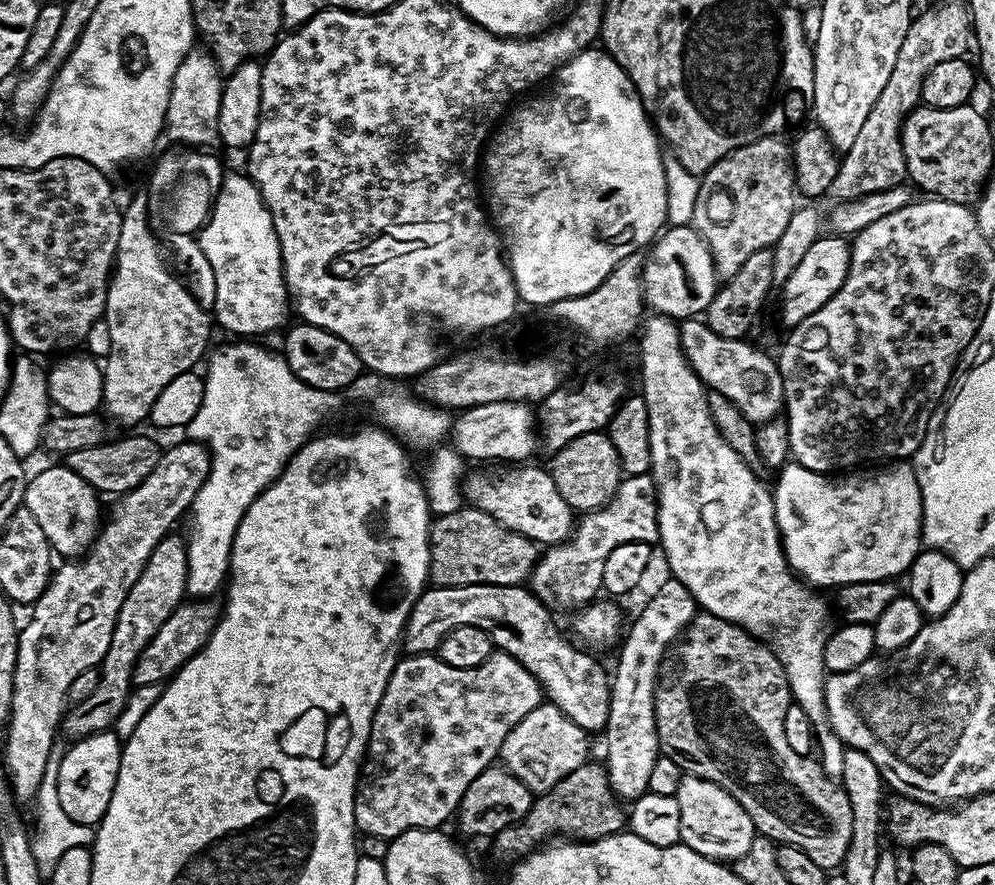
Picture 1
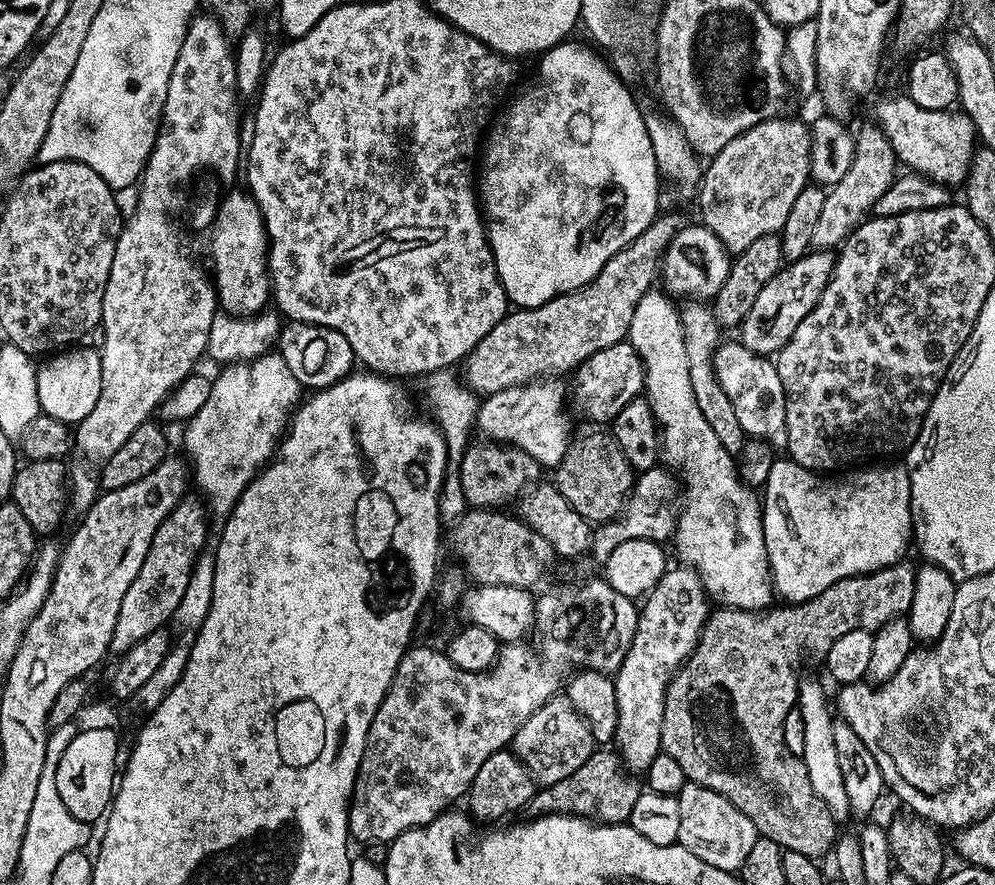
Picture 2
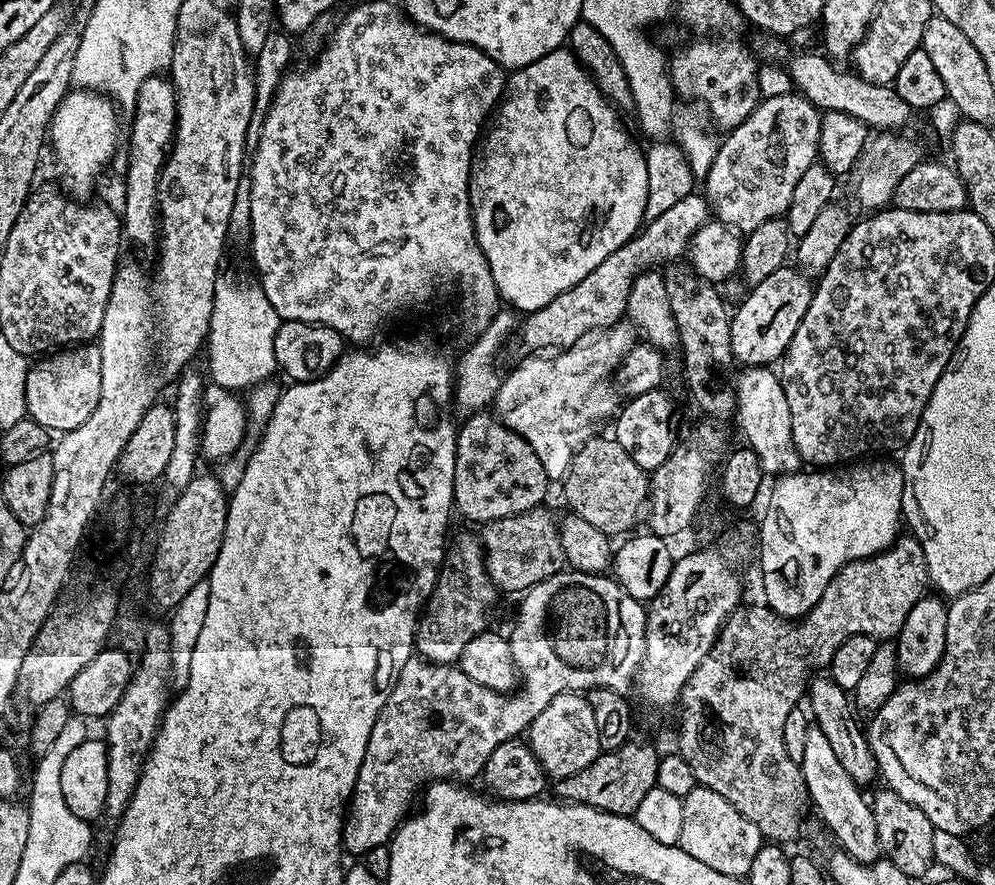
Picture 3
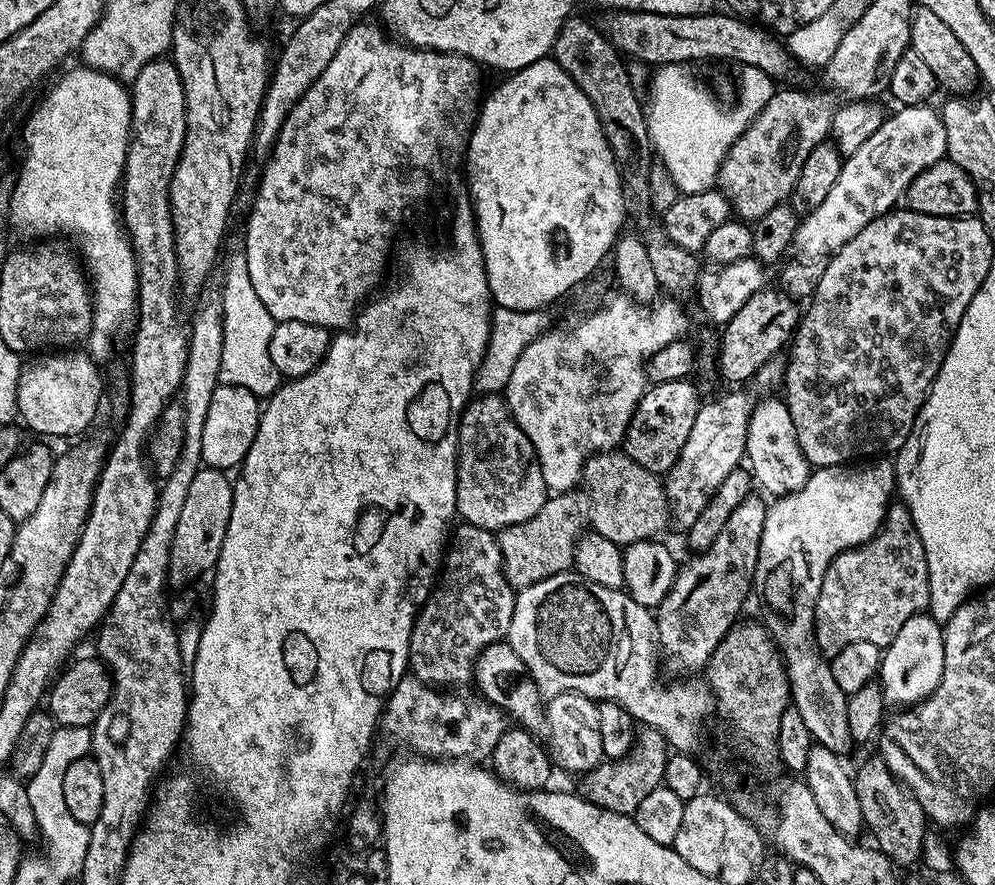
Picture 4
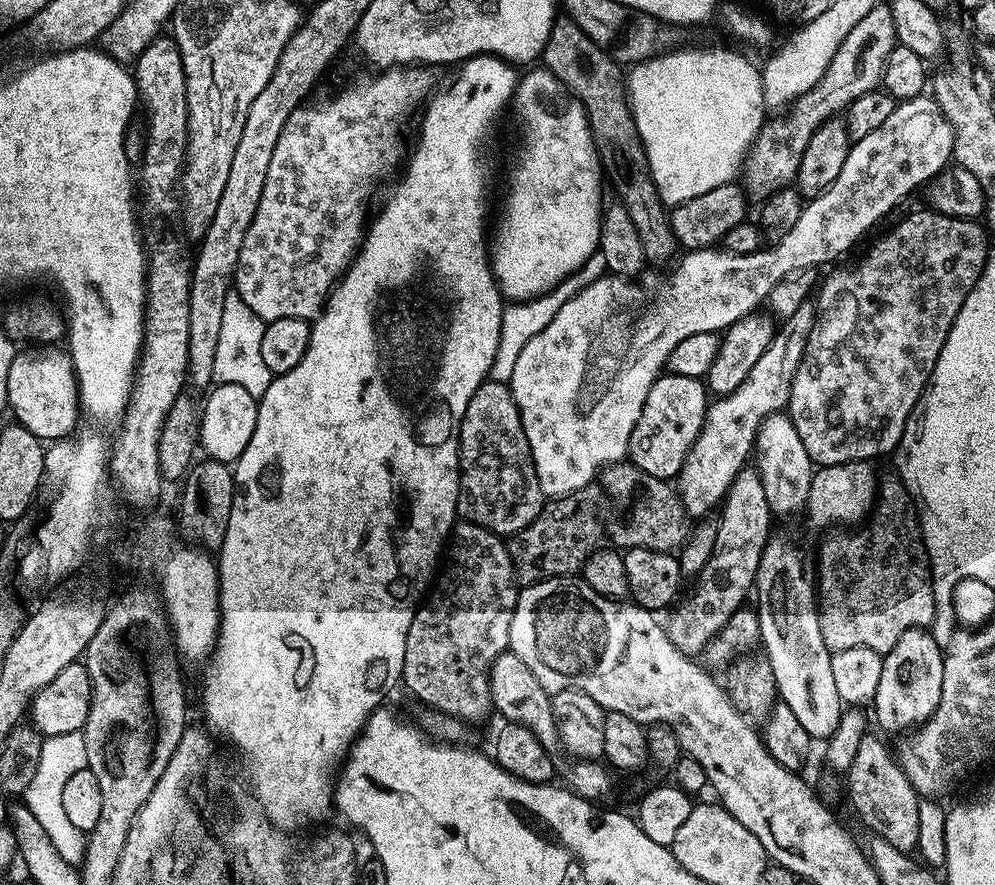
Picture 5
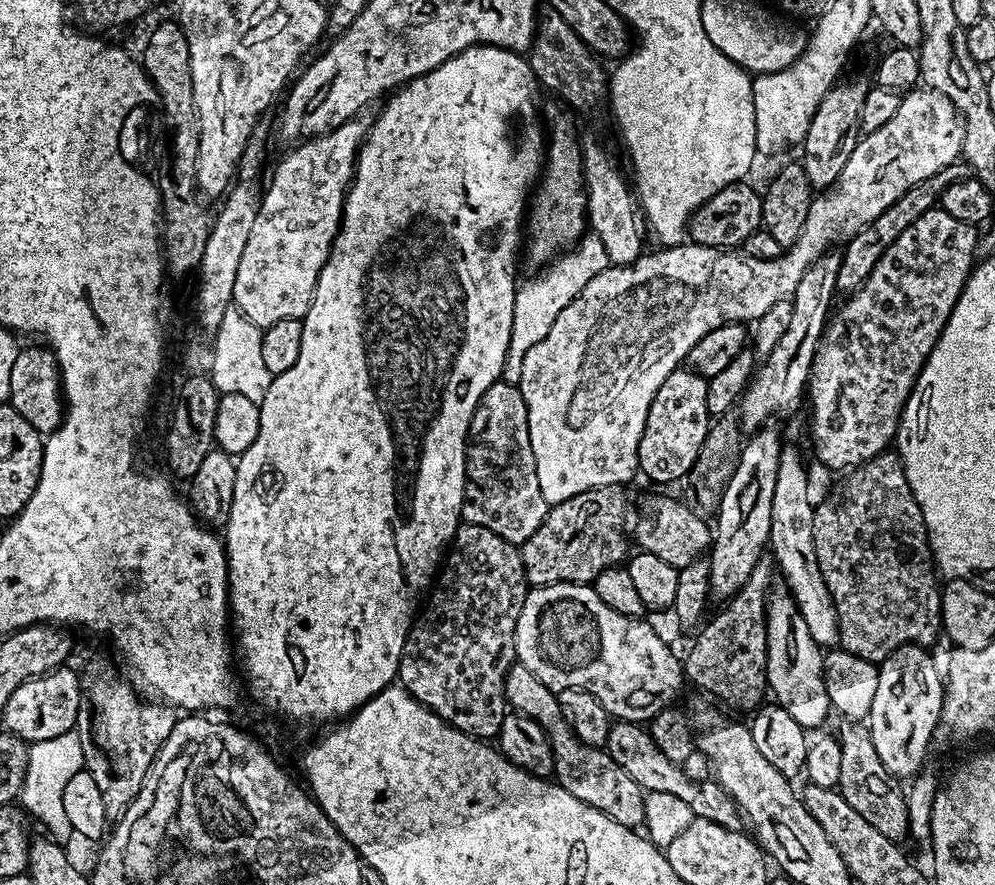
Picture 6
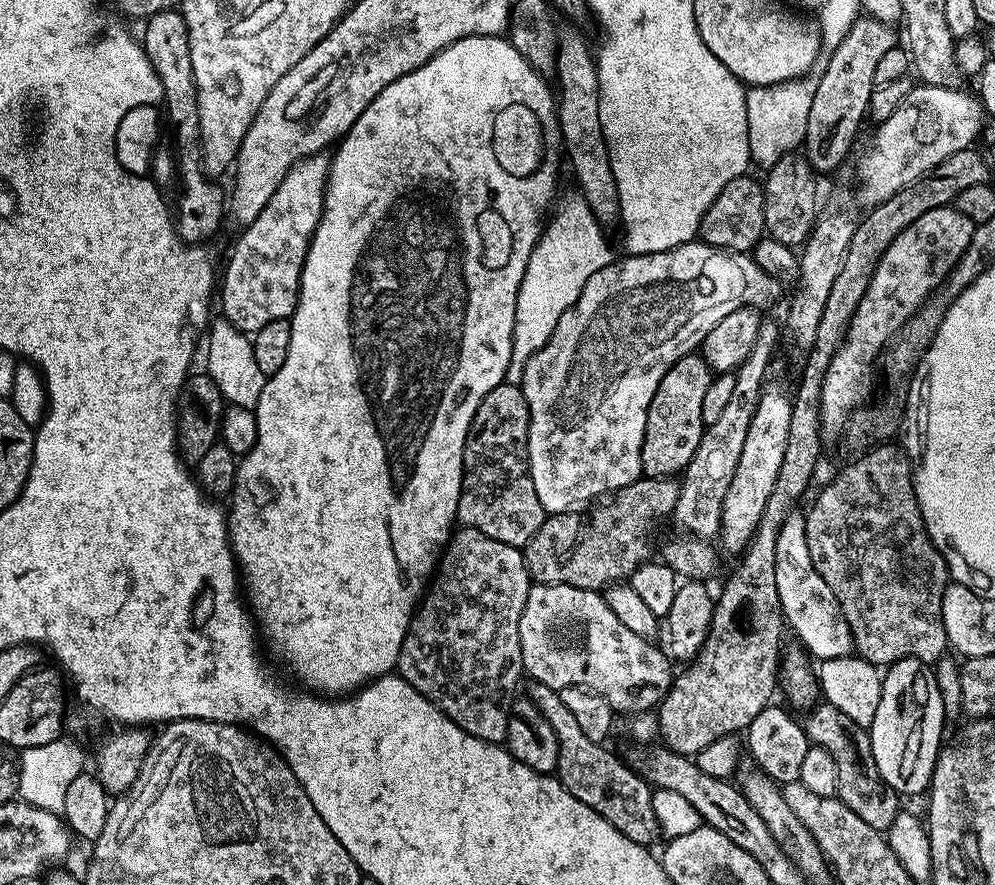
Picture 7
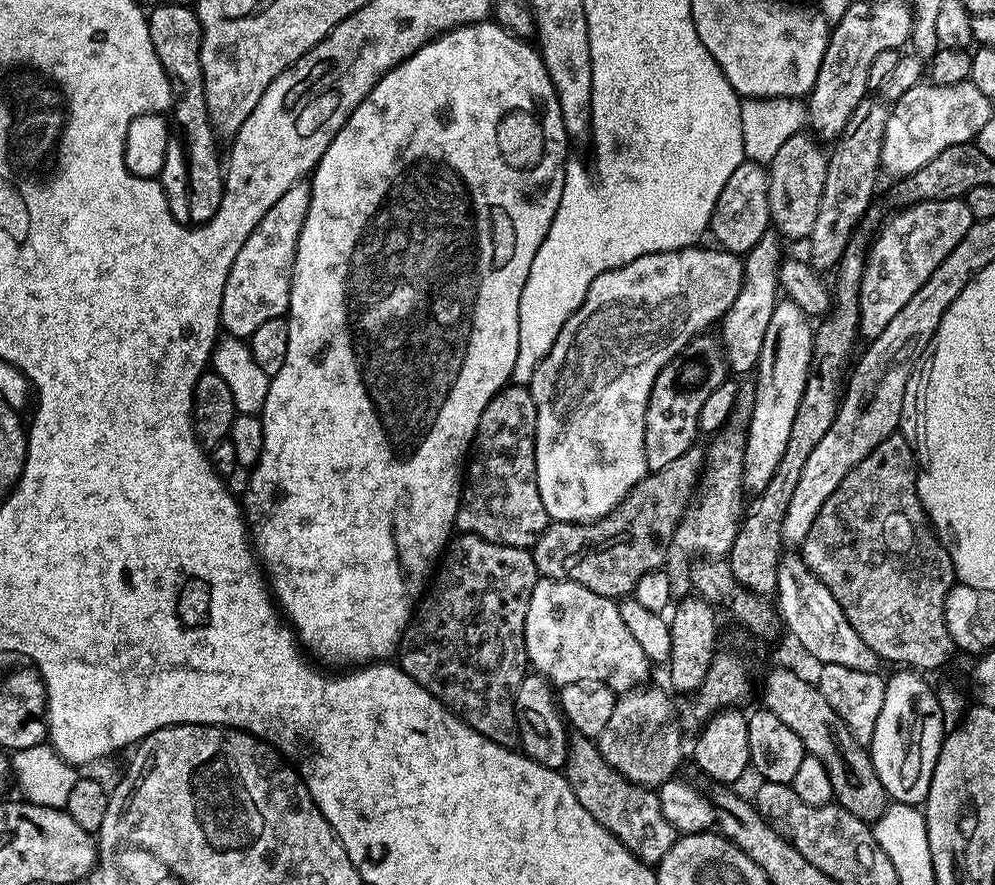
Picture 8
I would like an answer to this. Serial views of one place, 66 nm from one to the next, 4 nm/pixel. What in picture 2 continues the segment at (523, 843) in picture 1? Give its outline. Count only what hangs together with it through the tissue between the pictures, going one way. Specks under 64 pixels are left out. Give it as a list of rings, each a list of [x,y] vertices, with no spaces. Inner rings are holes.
[[[594,750],[590,758],[574,774],[562,778],[559,782],[543,785],[532,795],[532,801],[528,803],[527,811],[533,817],[538,816],[580,816],[583,820],[590,820],[598,824],[627,824],[632,819],[634,802],[638,802],[642,791],[642,784],[636,780],[629,769],[625,768],[623,760],[612,750]]]

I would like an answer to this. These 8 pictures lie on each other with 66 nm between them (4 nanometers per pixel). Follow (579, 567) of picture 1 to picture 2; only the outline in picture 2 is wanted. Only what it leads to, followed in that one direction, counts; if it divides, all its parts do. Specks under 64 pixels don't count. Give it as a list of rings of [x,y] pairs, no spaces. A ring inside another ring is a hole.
[[[657,466],[639,473],[624,502],[623,512],[615,520],[609,520],[607,524],[601,524],[595,529],[590,556],[593,556],[596,562],[602,562],[614,550],[614,546],[627,540],[671,541],[676,531],[674,509],[677,504],[678,480],[667,467]]]

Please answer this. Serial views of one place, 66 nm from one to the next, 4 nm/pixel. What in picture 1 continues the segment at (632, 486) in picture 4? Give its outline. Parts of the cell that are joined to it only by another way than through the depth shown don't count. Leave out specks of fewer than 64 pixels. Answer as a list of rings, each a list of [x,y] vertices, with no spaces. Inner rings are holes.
[[[607,431],[587,432],[562,446],[551,457],[550,471],[554,482],[560,485],[562,498],[577,513],[592,512],[601,508],[618,490],[622,479],[618,452],[610,442]]]

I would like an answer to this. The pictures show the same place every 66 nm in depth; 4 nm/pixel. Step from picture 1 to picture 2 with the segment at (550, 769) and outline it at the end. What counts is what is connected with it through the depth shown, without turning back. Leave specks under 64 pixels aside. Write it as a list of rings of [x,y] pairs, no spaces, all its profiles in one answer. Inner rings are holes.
[[[557,694],[534,714],[530,714],[530,718],[526,718],[526,722],[517,730],[516,737],[512,739],[510,748],[526,766],[526,770],[537,785],[543,786],[559,782],[562,778],[574,774],[574,770],[578,770],[578,766],[582,766],[586,758],[590,758],[590,754],[594,751],[594,741],[590,726],[580,717],[578,710],[574,710],[572,703],[563,695]]]

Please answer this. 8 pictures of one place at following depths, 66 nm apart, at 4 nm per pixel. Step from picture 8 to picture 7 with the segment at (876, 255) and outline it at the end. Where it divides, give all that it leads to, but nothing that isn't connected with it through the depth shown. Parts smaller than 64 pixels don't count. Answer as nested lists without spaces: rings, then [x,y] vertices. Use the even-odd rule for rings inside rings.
[[[955,207],[935,208],[906,226],[906,230],[890,242],[890,248],[882,254],[878,270],[874,270],[870,286],[851,319],[847,338],[836,351],[823,380],[820,429],[827,441],[845,433],[852,413],[867,401],[872,388],[872,368],[874,372],[874,365],[884,349],[959,262],[970,246],[975,229],[972,220]]]

